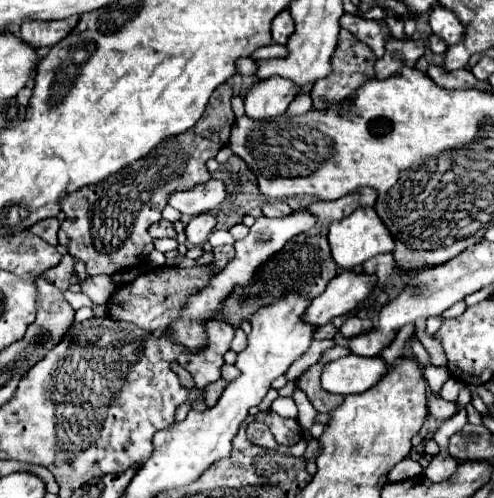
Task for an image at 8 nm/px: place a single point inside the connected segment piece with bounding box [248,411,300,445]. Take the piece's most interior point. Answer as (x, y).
(286, 431)

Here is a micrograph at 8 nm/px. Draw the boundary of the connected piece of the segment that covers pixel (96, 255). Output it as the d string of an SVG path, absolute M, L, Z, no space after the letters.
M224 83L224 87L218 87L212 93L204 119L200 119L192 131L164 139L164 143L154 147L144 159L138 159L116 175L110 175L102 183L82 187L80 191L68 193L60 199L60 209L66 213L66 221L60 227L62 233L58 233L58 239L70 255L86 263L86 273L90 277L102 273L112 275L120 269L142 265L154 249L154 239L150 237L148 227L162 219L168 195L172 191L192 189L210 179L206 161L216 157L218 149L228 143L228 135L236 119L230 109L230 97L232 89Z

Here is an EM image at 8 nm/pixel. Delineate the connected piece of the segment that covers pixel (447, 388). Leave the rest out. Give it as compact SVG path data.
M450 377L450 379L448 379L444 385L442 385L442 399L449 402L456 402L460 387L462 387L462 383Z

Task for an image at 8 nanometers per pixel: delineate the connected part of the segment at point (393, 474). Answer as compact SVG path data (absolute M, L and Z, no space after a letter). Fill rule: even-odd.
M404 459L404 461L400 461L400 463L388 473L388 479L390 479L390 481L404 481L404 479L422 475L422 471L424 471L424 469L420 467L418 461L414 461L414 459Z

